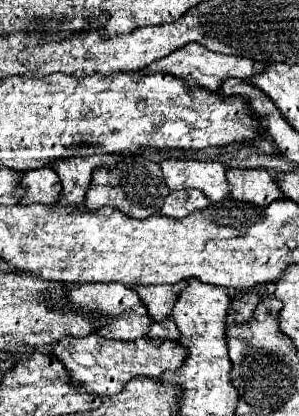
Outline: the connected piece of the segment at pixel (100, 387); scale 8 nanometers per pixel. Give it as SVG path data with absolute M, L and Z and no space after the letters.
M92 332L86 338L62 338L54 346L54 356L66 366L72 376L72 382L80 388L86 388L90 394L98 396L114 396L124 390L126 382L138 376L160 378L166 370L176 370L186 360L186 348L182 348L176 340L162 338L138 338L134 342L124 340L108 340L100 334Z

